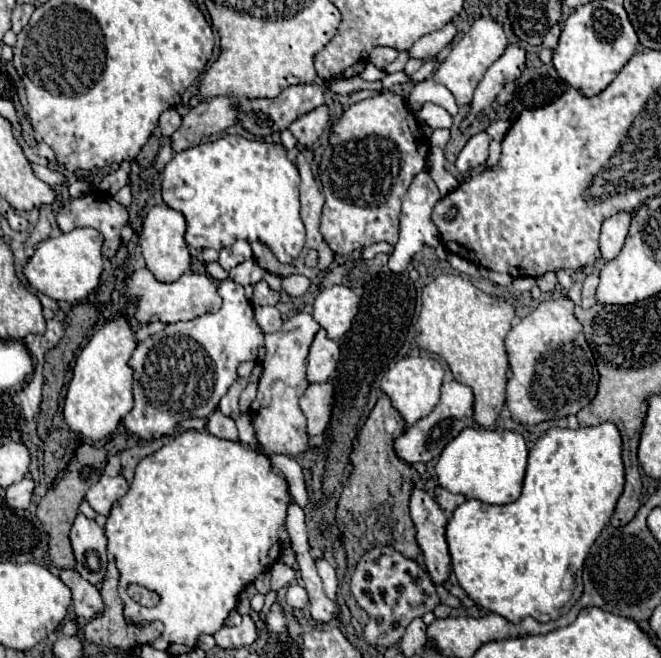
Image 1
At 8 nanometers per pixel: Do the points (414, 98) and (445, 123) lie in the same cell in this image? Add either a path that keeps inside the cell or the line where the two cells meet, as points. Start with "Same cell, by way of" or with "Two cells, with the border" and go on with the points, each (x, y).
Two cells, with the border (420, 108), (425, 103), (434, 103), (435, 105), (440, 105), (441, 107), (443, 107), (443, 109), (446, 109), (452, 116), (454, 116)

